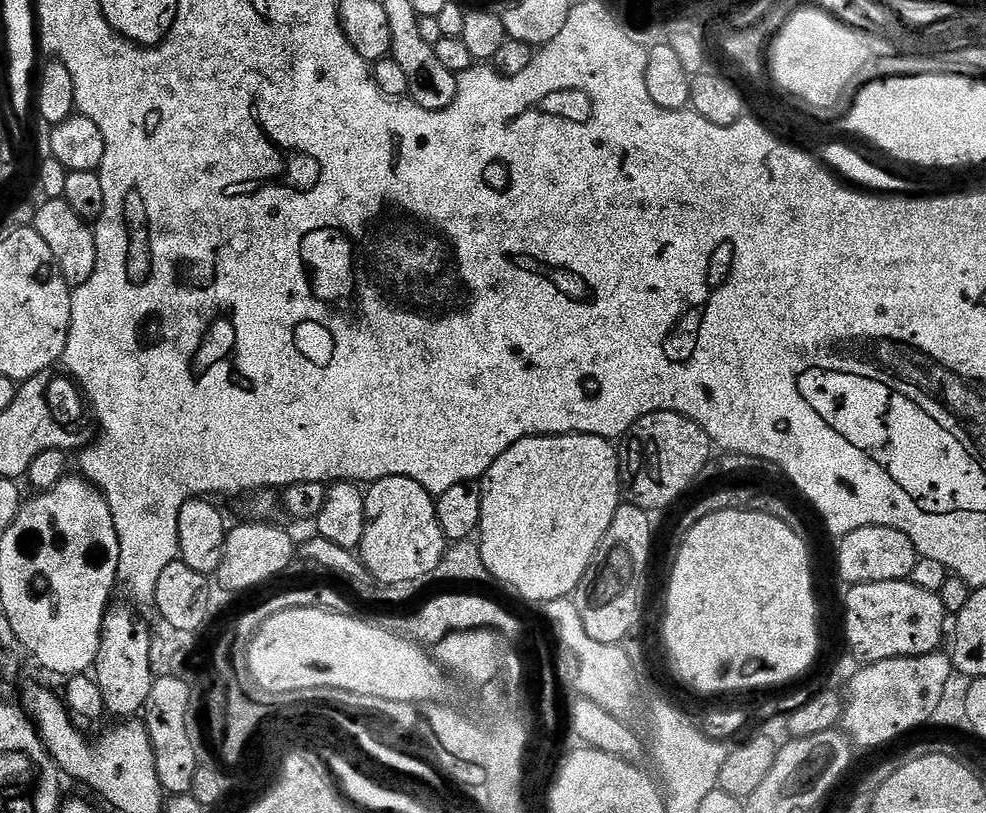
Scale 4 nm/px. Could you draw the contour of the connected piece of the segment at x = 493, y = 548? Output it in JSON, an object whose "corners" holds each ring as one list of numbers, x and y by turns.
{"corners":[[528,436,524,440,514,442,490,466,490,470,483,476,479,485,482,498,482,518,478,529,478,543,482,562,486,562,486,570,493,581,501,580,509,584,524,600,533,600,539,606,544,606,550,600,571,597,575,593,578,582,582,582,582,574,590,566,606,530,610,530,610,522,614,522,614,514,622,503,620,491,620,458,613,441,603,440,601,436]]}

